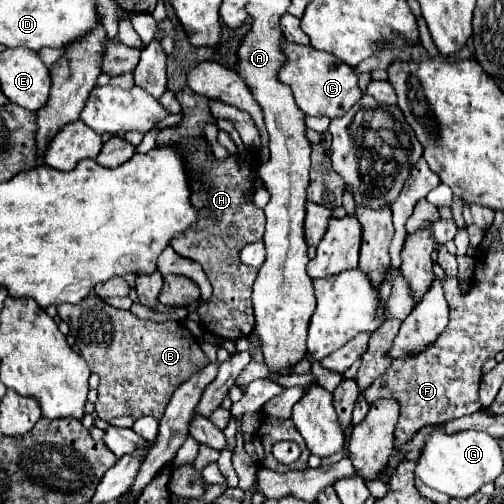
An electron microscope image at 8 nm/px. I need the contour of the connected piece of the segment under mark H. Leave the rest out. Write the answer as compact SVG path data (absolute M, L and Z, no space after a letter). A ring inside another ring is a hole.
M194 94L194 104L188 106L188 102L184 104L182 100L182 106L184 106L182 110L184 120L172 128L162 130L156 138L156 144L182 142L182 148L186 154L186 166L190 174L190 184L192 184L192 202L194 202L194 208L198 210L198 222L190 230L184 230L182 234L178 234L178 238L174 238L170 246L184 258L188 258L188 248L192 248L190 258L202 264L214 288L212 298L204 306L200 306L200 314L198 314L204 330L224 340L238 340L238 338L252 334L254 330L254 312L252 312L250 294L252 294L254 278L258 274L258 268L252 268L240 262L238 250L242 250L242 246L246 246L248 242L262 240L266 218L264 218L262 208L244 200L244 192L252 190L250 170L248 170L244 156L240 156L240 160L230 156L224 162L208 160L204 156L204 148L196 148L194 144L186 140L192 136L200 136L202 134L200 128L206 122L214 122L210 120L208 98ZM188 108L194 108L194 110L188 110Z

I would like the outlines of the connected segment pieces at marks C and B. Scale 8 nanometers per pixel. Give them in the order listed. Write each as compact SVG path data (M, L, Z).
M286 40L282 42L282 48L288 56L288 62L280 68L278 76L284 78L282 82L286 82L292 88L296 104L302 108L306 116L328 116L332 120L340 118L364 96L364 92L358 86L358 74L340 58L314 50L312 46L298 46Z
M86 296L80 304L60 304L58 316L68 322L90 372L100 376L96 412L106 422L120 416L138 420L148 414L160 420L174 390L208 364L196 338L176 320L162 324L140 320L130 310L118 310L98 296Z

